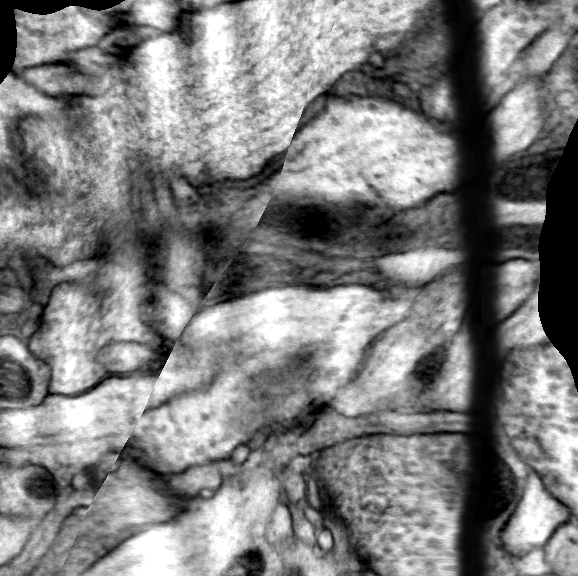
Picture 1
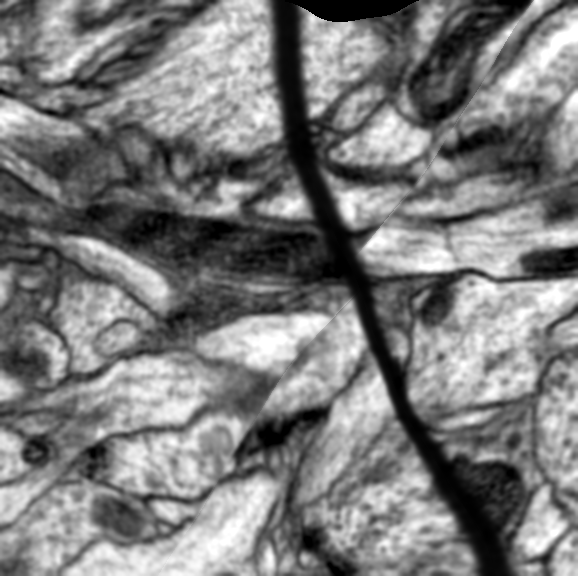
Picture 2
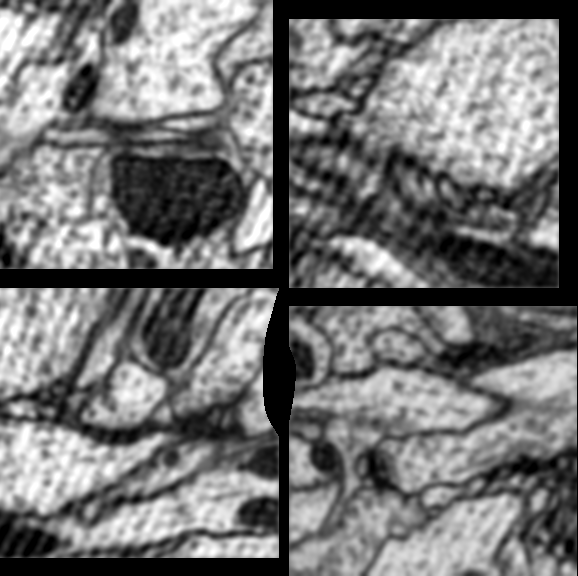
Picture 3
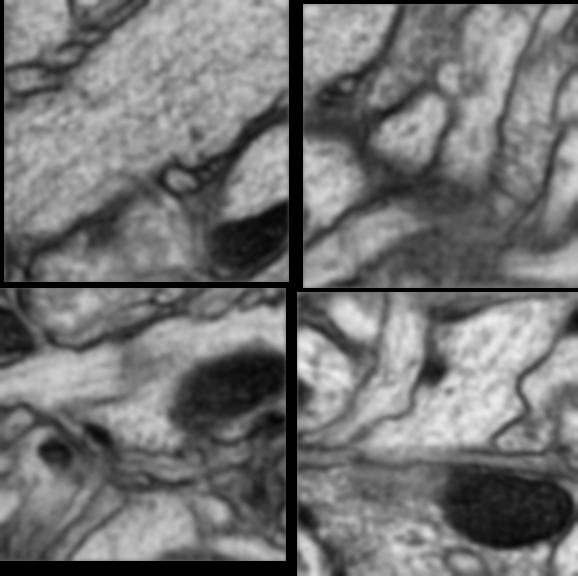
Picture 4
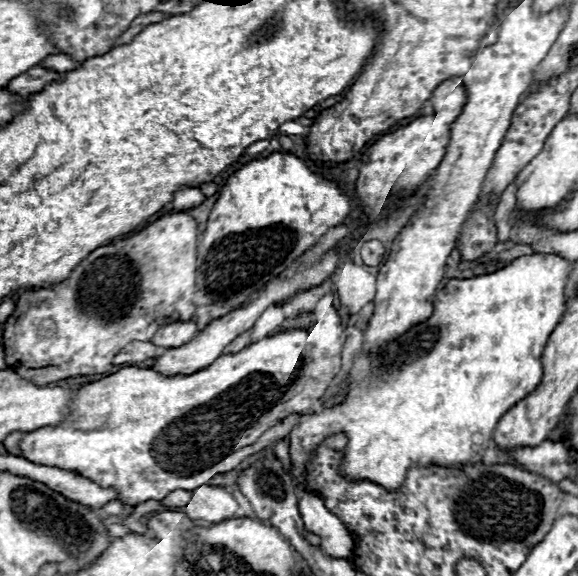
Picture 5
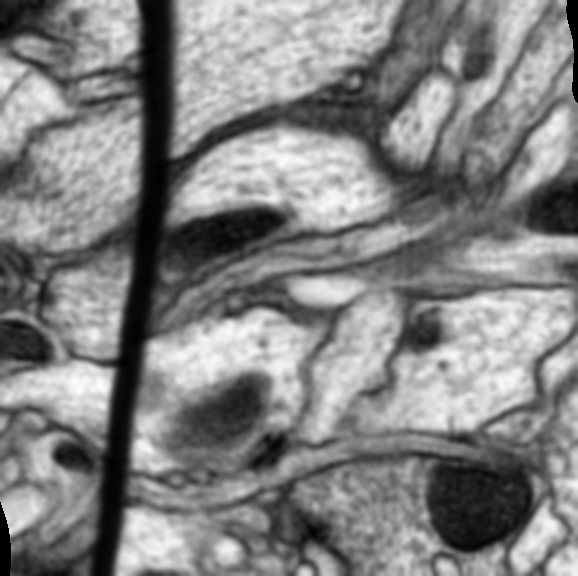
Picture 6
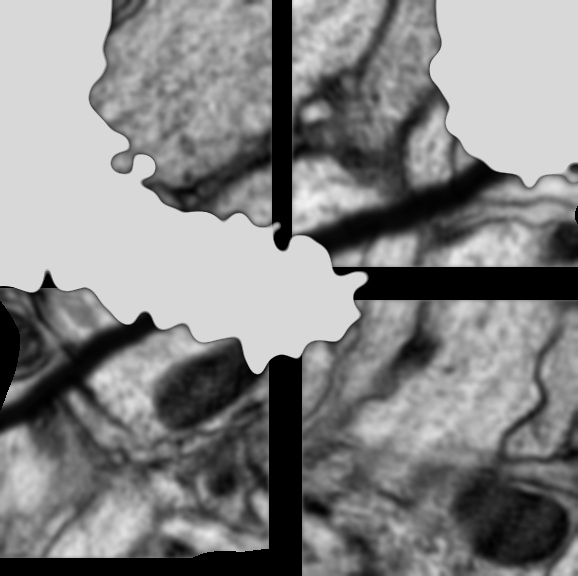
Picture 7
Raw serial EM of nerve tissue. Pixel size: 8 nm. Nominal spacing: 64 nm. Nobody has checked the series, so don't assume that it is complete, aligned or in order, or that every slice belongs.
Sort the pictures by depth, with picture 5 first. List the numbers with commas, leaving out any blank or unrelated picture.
5, 7, 4, 6, 1, 3, 2

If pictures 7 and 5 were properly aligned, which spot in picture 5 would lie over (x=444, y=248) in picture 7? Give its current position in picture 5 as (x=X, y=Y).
(x=469, y=277)

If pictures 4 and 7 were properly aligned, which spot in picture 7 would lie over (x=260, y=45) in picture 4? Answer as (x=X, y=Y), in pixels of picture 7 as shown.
(x=253, y=45)

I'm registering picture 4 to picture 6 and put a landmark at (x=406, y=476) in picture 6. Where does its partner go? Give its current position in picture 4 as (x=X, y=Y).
(x=409, y=478)

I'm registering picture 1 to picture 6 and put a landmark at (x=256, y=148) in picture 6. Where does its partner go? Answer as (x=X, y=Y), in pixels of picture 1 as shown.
(x=326, y=136)

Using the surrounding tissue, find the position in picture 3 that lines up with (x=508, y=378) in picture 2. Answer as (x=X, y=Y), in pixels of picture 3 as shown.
(x=196, y=93)

